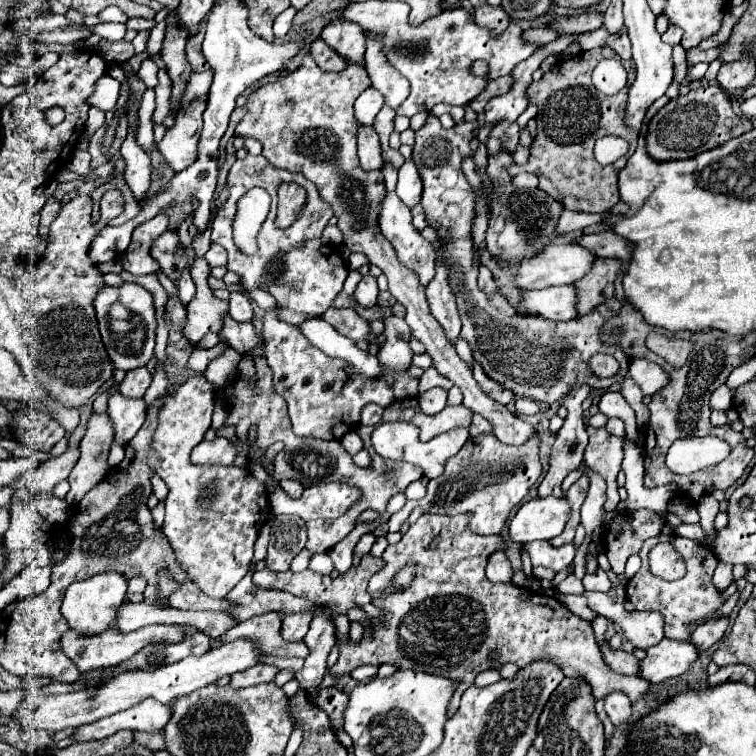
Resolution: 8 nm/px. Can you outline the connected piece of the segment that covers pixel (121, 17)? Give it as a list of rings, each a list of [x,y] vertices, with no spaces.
[[[107,7],[107,9],[103,9],[97,17],[99,17],[99,21],[101,21],[101,23],[107,23],[107,21],[125,23],[125,21],[127,21],[127,15],[125,15],[119,7]]]

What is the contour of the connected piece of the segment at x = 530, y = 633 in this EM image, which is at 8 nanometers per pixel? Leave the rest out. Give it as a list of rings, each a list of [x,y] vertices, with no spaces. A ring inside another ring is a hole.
[[[465,513],[465,515],[421,515],[409,527],[409,531],[403,535],[403,539],[399,543],[389,545],[385,549],[383,559],[387,565],[379,573],[375,573],[369,581],[369,593],[373,595],[373,605],[381,607],[383,615],[379,619],[373,619],[373,625],[369,631],[365,631],[361,645],[355,645],[351,641],[347,645],[343,645],[341,641],[337,641],[341,653],[339,653],[337,663],[329,669],[329,673],[333,677],[341,677],[361,665],[379,667],[379,665],[389,663],[389,665],[395,665],[397,669],[417,669],[417,671],[437,673],[441,677],[455,679],[455,681],[459,681],[459,687],[449,703],[449,717],[457,711],[461,693],[473,685],[473,679],[477,677],[477,673],[493,667],[495,663],[505,665],[507,661],[513,661],[519,667],[527,667],[533,661],[553,661],[557,667],[563,669],[563,673],[567,677],[585,677],[589,681],[589,685],[593,687],[595,699],[605,699],[613,691],[625,693],[633,703],[643,699],[647,695],[647,691],[651,689],[651,683],[639,675],[625,677],[625,675],[613,673],[613,669],[609,669],[609,665],[605,665],[601,649],[595,643],[591,623],[573,615],[555,595],[537,593],[531,589],[515,587],[511,583],[505,585],[505,583],[487,581],[485,565],[487,565],[489,553],[505,551],[507,543],[503,541],[501,535],[473,533],[469,529],[469,519],[471,519],[469,513]],[[437,535],[441,537],[439,547],[427,549],[429,539],[433,539]],[[407,561],[417,563],[417,575],[415,575],[411,587],[405,591],[389,593],[385,599],[381,599],[385,589],[391,585],[391,579],[397,573],[397,569],[403,567]],[[491,653],[497,653],[499,657],[495,661],[491,661],[491,657],[489,657]]]

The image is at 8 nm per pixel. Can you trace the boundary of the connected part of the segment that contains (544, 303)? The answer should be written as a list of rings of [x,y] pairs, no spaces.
[[[573,285],[549,287],[541,291],[527,291],[521,295],[519,309],[523,315],[541,315],[551,321],[569,321],[577,313],[577,289]]]

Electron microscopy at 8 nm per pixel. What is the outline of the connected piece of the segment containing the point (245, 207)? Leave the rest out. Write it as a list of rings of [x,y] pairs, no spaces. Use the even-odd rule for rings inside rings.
[[[253,187],[237,201],[233,221],[233,241],[245,255],[257,253],[257,233],[267,219],[271,197],[265,189]]]

